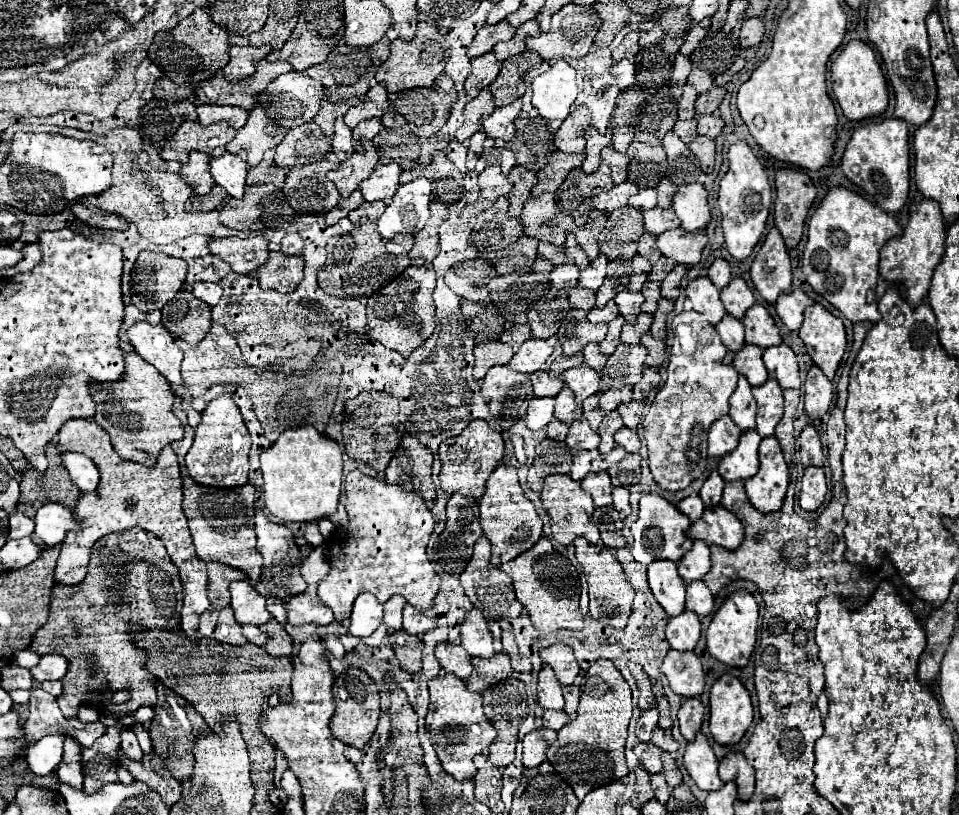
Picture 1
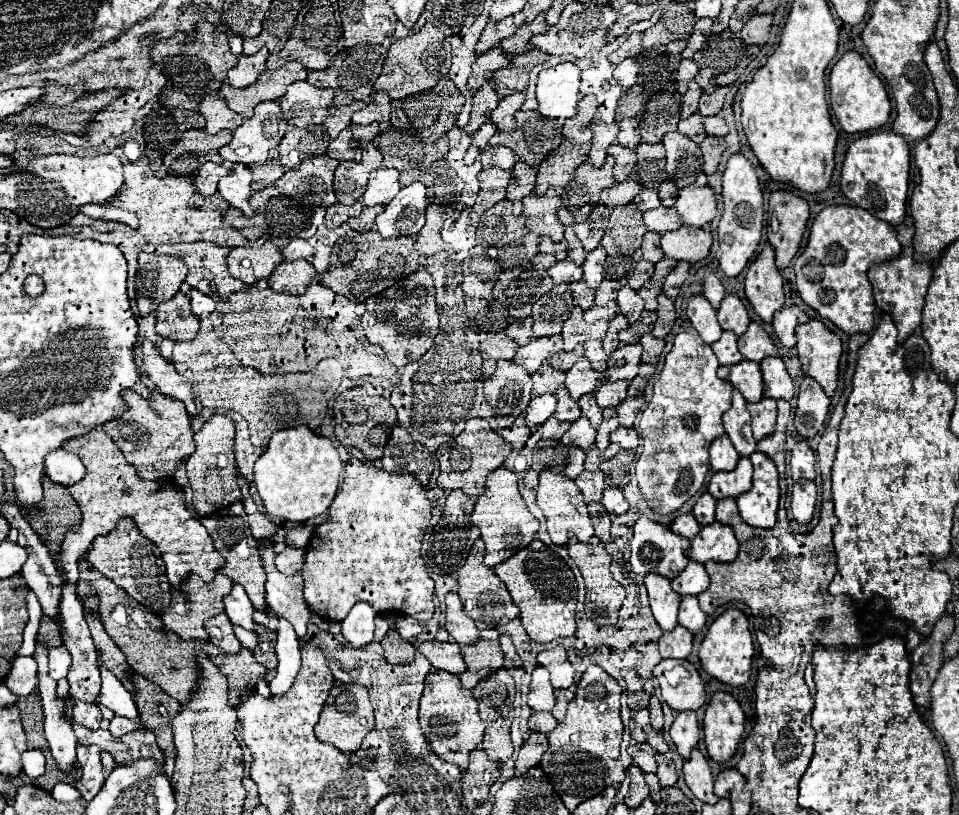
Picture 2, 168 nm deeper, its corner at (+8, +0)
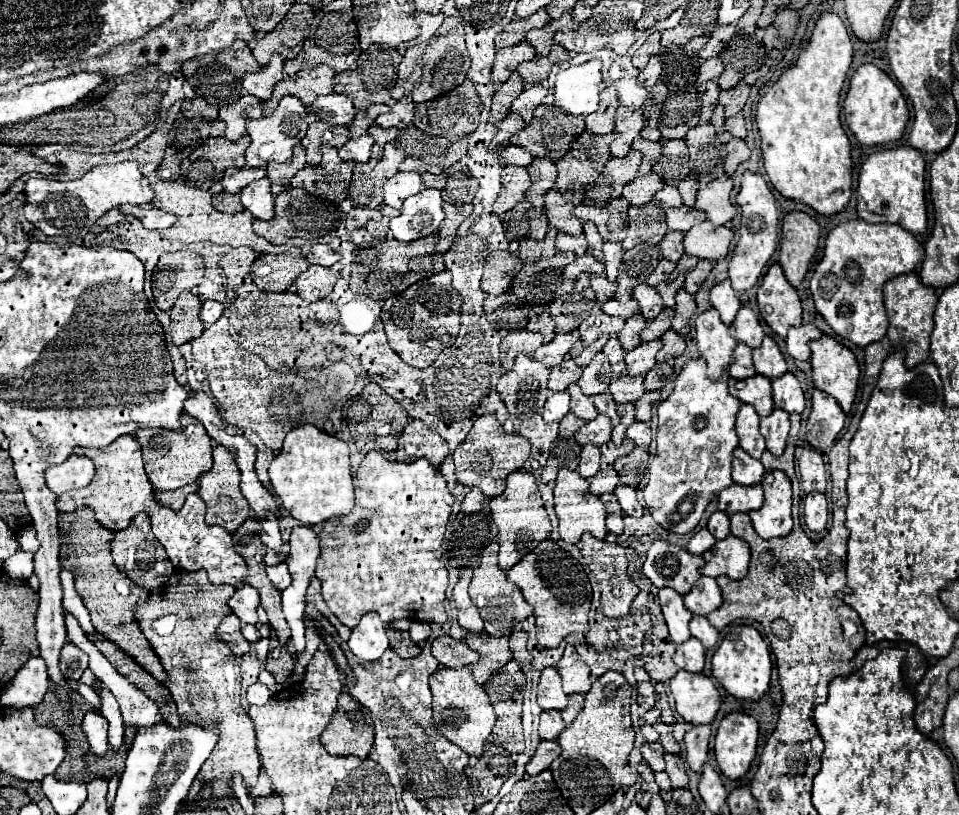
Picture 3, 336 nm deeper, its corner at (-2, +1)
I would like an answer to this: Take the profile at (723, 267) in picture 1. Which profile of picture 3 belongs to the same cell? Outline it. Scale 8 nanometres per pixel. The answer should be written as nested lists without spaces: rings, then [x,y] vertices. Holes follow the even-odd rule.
[[[723,280],[723,282],[717,282],[713,288],[711,288],[711,304],[713,308],[719,310],[721,314],[721,320],[729,326],[733,320],[735,320],[735,314],[741,306],[739,298],[737,298],[737,292],[731,288],[731,282],[729,280]]]

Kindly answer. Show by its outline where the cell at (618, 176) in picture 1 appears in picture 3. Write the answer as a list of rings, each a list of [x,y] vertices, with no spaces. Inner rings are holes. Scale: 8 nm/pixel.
[[[637,138],[631,144],[631,148],[639,150],[643,154],[643,160],[641,160],[641,166],[639,166],[639,174],[649,174],[655,158],[659,158],[659,154],[661,154],[661,142],[649,142],[645,138]]]

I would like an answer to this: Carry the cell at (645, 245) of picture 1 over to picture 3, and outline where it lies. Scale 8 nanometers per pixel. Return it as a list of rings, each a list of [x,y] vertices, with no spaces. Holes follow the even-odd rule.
[[[667,232],[665,238],[661,240],[659,248],[661,248],[661,256],[671,260],[671,262],[677,262],[681,256],[683,256],[683,246],[681,246],[681,240],[683,240],[683,234],[681,232]]]

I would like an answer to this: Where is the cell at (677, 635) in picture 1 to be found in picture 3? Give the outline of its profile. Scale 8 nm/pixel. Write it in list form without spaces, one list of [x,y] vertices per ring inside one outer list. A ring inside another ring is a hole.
[[[689,638],[687,642],[679,644],[673,656],[673,662],[687,672],[701,672],[705,666],[705,648],[697,638]]]

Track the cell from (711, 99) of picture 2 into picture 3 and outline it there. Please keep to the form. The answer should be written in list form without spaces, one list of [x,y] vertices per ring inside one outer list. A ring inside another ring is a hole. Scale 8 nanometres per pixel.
[[[739,82],[737,86],[733,86],[729,90],[723,90],[719,94],[719,104],[725,108],[725,116],[735,116],[737,112],[741,112],[747,96],[749,96],[749,86],[747,86],[747,92],[745,92],[743,82]]]

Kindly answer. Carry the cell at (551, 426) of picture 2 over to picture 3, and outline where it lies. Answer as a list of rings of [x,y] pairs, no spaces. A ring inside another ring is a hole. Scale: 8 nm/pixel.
[[[567,414],[563,420],[561,420],[561,424],[559,424],[559,436],[561,438],[573,438],[575,436],[575,432],[579,430],[579,428],[583,428],[585,426],[585,420],[579,420],[575,414]]]

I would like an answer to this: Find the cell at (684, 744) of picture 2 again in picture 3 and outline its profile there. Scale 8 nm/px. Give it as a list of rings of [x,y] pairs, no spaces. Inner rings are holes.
[[[707,724],[693,726],[693,728],[685,734],[687,762],[689,762],[689,768],[695,770],[695,772],[701,772],[701,766],[703,766],[703,762],[707,760],[709,738],[711,738],[711,726],[707,726]]]

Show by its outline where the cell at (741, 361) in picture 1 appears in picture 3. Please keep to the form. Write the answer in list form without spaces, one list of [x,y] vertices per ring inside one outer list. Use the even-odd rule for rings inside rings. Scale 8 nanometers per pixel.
[[[755,374],[751,378],[747,378],[747,386],[743,390],[737,390],[733,386],[733,380],[729,380],[729,392],[739,398],[745,404],[755,406],[757,414],[767,416],[773,410],[773,394],[771,394],[771,380],[767,380],[767,376],[763,374]]]

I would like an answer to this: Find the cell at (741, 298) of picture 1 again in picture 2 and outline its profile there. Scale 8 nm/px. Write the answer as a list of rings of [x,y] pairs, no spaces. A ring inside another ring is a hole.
[[[727,295],[723,299],[723,303],[717,311],[717,319],[725,331],[733,331],[737,337],[741,337],[751,323],[747,309],[737,295]]]

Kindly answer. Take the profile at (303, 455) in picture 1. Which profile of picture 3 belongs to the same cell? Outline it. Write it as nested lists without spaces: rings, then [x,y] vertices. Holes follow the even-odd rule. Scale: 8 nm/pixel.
[[[303,424],[287,432],[281,452],[269,464],[269,478],[275,494],[283,502],[283,508],[307,526],[349,514],[353,508],[349,446],[313,424]]]

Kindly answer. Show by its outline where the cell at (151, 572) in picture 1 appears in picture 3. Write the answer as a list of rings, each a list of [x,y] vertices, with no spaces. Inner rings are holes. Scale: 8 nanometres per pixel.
[[[139,512],[127,528],[115,532],[115,536],[111,540],[111,556],[113,556],[115,566],[123,574],[127,574],[137,586],[145,588],[147,592],[157,592],[157,590],[161,592],[173,574],[173,564],[167,558],[165,548],[155,540],[155,536],[151,532],[151,520],[145,512]]]

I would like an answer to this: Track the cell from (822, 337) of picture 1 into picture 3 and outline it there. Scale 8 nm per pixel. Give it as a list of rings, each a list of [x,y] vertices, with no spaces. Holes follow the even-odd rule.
[[[825,334],[819,340],[811,340],[809,348],[815,388],[831,394],[839,406],[849,412],[859,380],[859,364],[855,354],[833,336]]]

